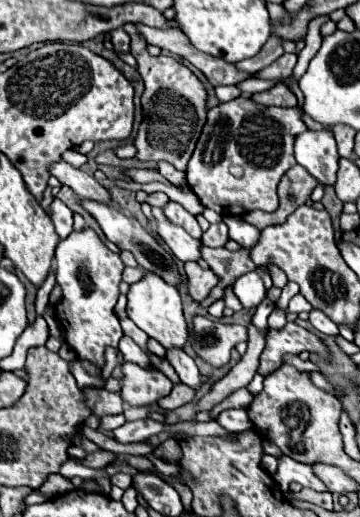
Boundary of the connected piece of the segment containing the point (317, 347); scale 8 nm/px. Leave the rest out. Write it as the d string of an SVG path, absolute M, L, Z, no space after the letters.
M288 322L282 330L268 330L266 348L260 356L258 372L262 378L274 374L280 368L286 354L299 355L302 351L318 352L326 356L326 346L312 332Z

